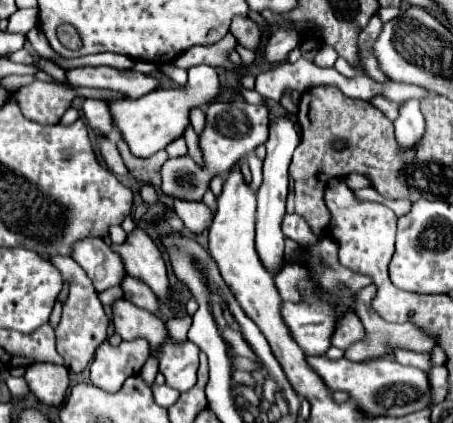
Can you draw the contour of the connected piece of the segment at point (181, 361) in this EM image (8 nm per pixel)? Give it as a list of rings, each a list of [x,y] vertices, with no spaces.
[[[116,301],[114,307],[112,307],[112,313],[114,313],[114,331],[120,333],[120,337],[124,341],[142,337],[142,339],[146,339],[150,343],[150,351],[158,359],[160,373],[166,377],[168,387],[184,393],[184,391],[188,391],[188,389],[192,389],[196,385],[196,373],[198,373],[198,365],[200,365],[200,361],[198,361],[198,353],[200,353],[198,345],[190,343],[188,339],[186,341],[172,339],[168,329],[166,329],[166,323],[162,319],[158,319],[154,313],[138,309],[130,301]]]

